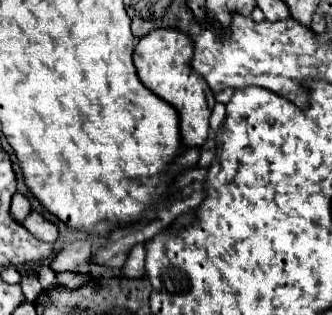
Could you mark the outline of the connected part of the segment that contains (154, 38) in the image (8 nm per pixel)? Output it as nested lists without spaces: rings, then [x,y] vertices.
[[[170,27],[150,31],[138,41],[134,49],[134,65],[138,69],[140,81],[180,113],[180,135],[184,147],[202,147],[208,137],[208,129],[210,129],[208,121],[216,99],[208,83],[204,83],[204,79],[200,79],[200,75],[192,71],[190,65],[192,57],[194,57],[192,39],[180,29],[170,29]]]

